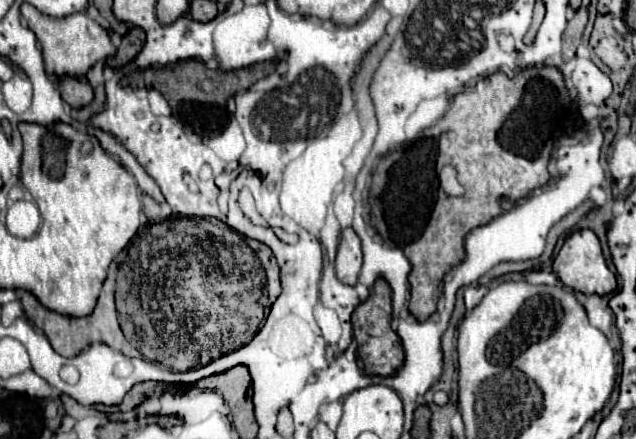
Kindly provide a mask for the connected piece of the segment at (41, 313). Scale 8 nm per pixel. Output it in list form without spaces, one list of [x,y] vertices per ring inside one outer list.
[[[106,282],[106,288],[102,290],[94,312],[92,312],[90,316],[84,316],[84,318],[68,318],[68,316],[62,316],[62,314],[58,314],[58,312],[50,312],[50,310],[44,308],[30,292],[24,292],[22,298],[20,298],[20,302],[22,302],[22,308],[24,308],[26,318],[28,318],[34,326],[38,326],[38,328],[46,334],[46,338],[50,340],[52,348],[54,348],[58,354],[66,356],[66,358],[78,356],[82,350],[86,350],[88,346],[92,346],[92,344],[96,344],[96,342],[102,342],[102,344],[106,344],[106,346],[112,346],[114,350],[118,350],[118,352],[122,352],[122,354],[126,354],[126,356],[140,356],[140,352],[130,346],[130,342],[124,338],[124,334],[122,334],[122,330],[120,330],[120,326],[118,326],[116,308],[114,308],[114,286],[112,286],[110,282]]]

